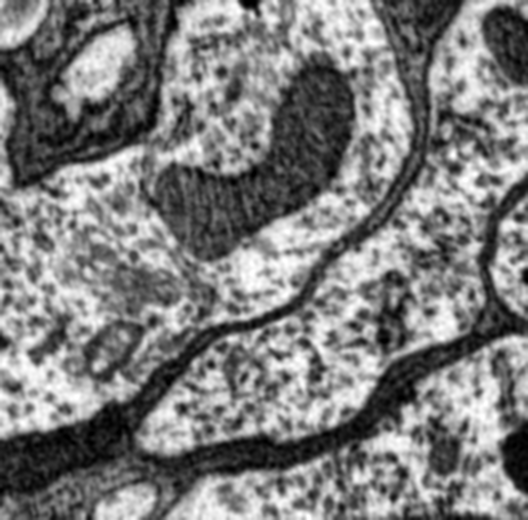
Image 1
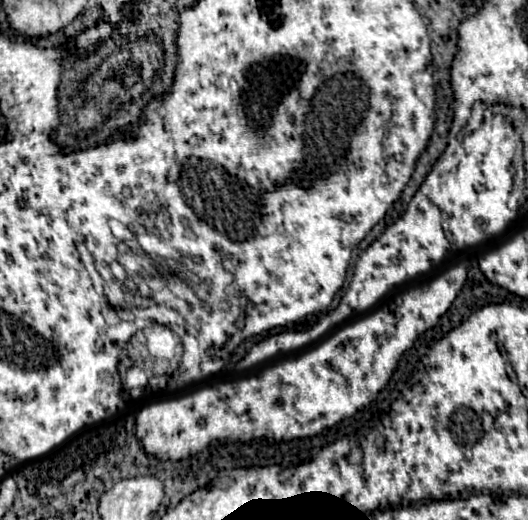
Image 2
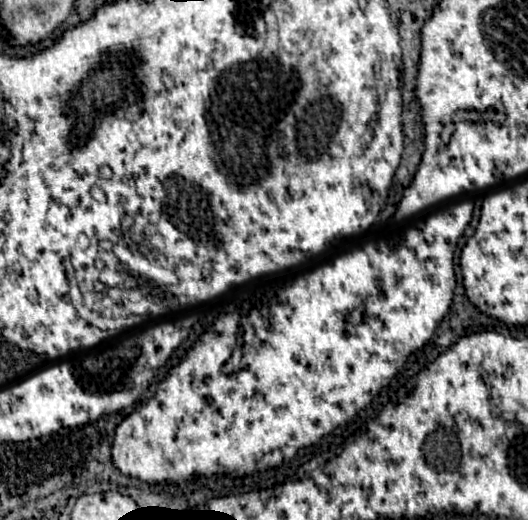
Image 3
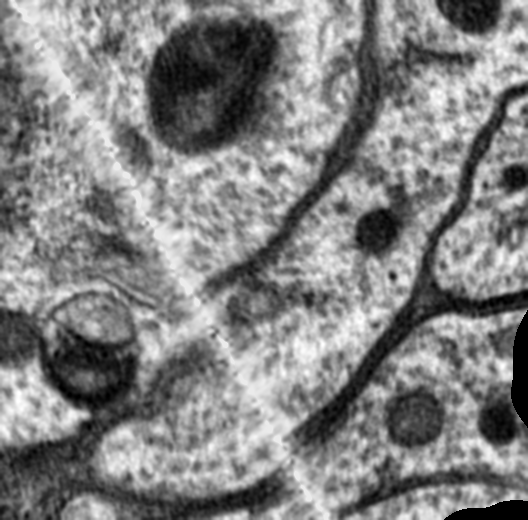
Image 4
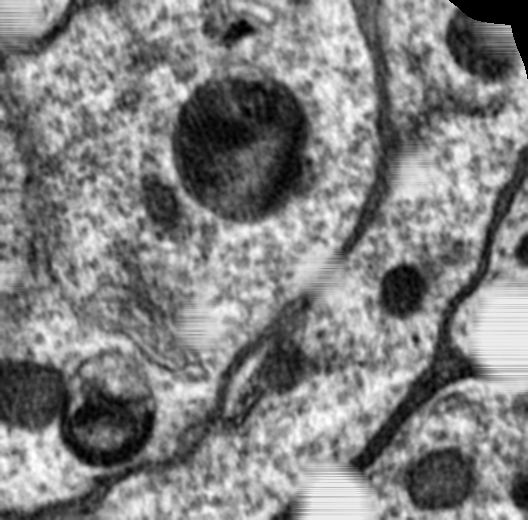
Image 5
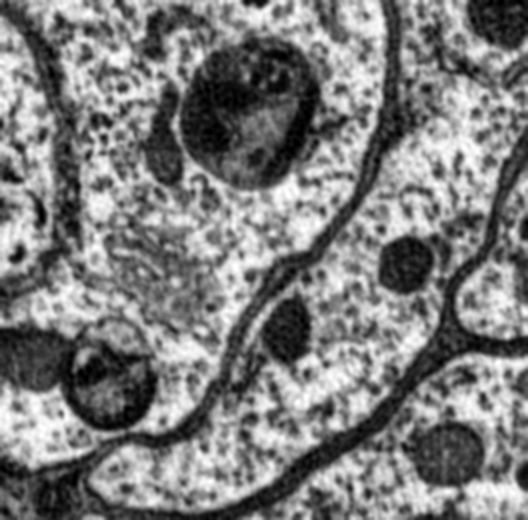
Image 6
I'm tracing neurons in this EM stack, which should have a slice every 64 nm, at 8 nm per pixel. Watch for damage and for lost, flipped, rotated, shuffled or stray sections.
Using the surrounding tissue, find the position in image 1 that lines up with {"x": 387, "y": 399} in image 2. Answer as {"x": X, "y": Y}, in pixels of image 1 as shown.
{"x": 370, "y": 422}

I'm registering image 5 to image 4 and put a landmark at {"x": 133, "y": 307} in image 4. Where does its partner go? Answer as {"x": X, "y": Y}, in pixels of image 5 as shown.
{"x": 152, "y": 367}

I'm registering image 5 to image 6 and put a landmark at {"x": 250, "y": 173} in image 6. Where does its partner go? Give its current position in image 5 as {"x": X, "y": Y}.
{"x": 250, "y": 207}

